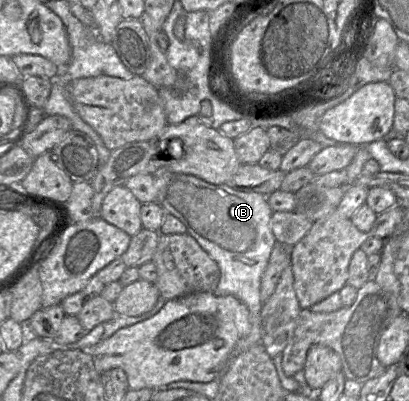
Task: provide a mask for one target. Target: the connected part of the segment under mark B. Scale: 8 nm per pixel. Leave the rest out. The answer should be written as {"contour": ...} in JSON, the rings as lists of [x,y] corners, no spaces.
{"contour":[[[160,171],[155,176],[157,188],[157,203],[165,210],[178,218],[190,234],[208,255],[218,264],[221,276],[214,294],[217,296],[235,296],[243,302],[250,313],[251,329],[231,352],[231,360],[244,353],[249,347],[261,343],[261,309],[260,299],[261,278],[268,264],[271,252],[276,245],[275,237],[271,230],[271,217],[273,214],[267,202],[267,196],[256,192],[238,191],[226,184],[215,185],[208,183],[194,175]]]}

